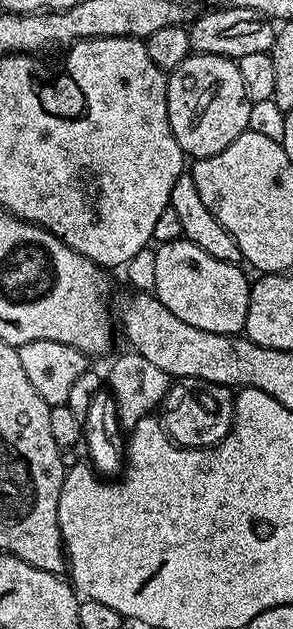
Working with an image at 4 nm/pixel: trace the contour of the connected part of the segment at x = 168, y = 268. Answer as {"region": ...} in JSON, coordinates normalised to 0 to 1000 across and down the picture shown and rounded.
{"region":[[[625,380],[567,383],[529,391],[526,405],[526,469],[567,488],[567,494],[608,501],[621,514],[679,520],[689,526],[819,533],[833,528],[840,494],[853,488],[853,440],[829,434],[819,421],[758,418],[730,405],[703,405],[689,393]]]}

